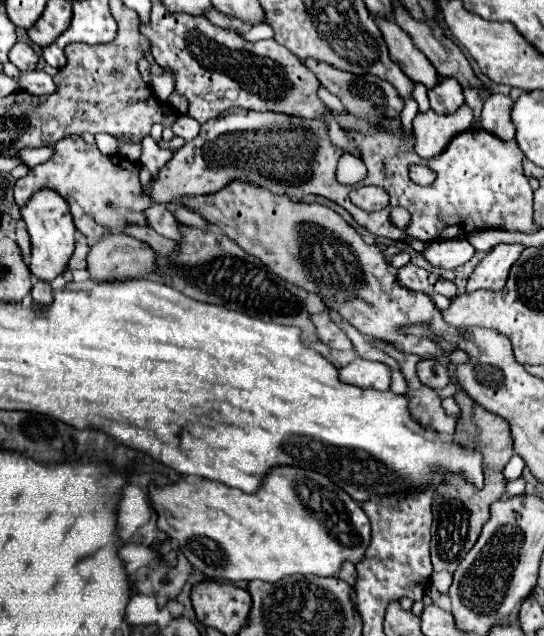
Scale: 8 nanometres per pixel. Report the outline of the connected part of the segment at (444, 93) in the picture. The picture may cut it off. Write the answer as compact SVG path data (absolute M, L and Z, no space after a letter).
M442 80L438 88L428 90L430 108L436 114L454 114L460 106L464 106L462 86L456 80Z

